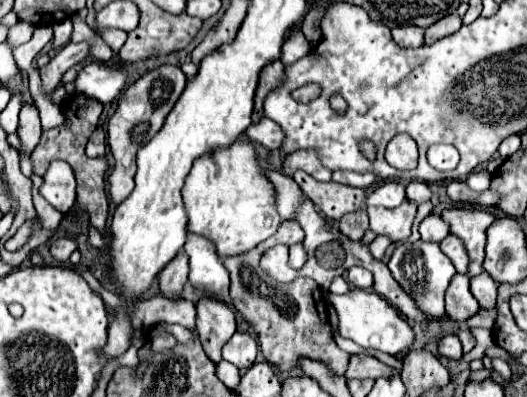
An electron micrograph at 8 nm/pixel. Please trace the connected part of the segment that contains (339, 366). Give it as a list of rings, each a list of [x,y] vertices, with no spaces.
[[[286,220],[280,224],[278,232],[272,238],[260,242],[254,250],[224,258],[224,266],[228,268],[232,280],[230,298],[234,308],[256,328],[262,354],[270,364],[278,366],[280,370],[292,370],[296,368],[298,358],[306,356],[328,364],[334,374],[342,376],[348,368],[350,354],[340,350],[332,338],[326,300],[320,292],[320,286],[316,286],[312,278],[296,278],[290,284],[280,284],[260,268],[260,258],[268,248],[276,244],[290,246],[302,240],[304,240],[304,230],[300,228],[300,224],[296,220]]]

